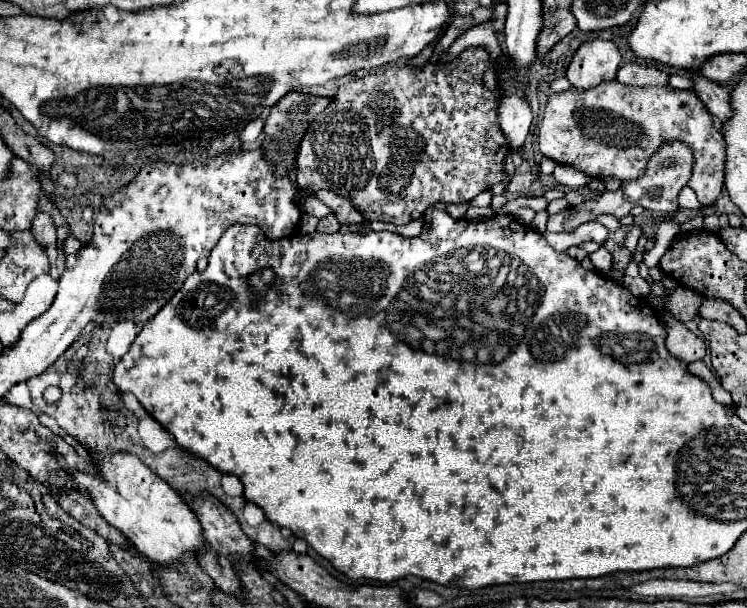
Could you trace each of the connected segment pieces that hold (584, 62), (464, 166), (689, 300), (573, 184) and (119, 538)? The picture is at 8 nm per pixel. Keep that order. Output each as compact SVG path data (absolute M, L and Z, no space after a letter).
M599 38L589 40L575 52L567 68L567 80L577 90L589 90L601 82L615 80L619 64L621 54L613 42Z
M467 48L461 52L457 62L451 62L447 66L441 64L423 64L419 68L407 68L403 66L385 66L377 72L371 72L363 78L351 80L347 84L341 84L333 96L333 102L309 124L309 130L303 134L303 140L297 150L297 184L305 192L317 192L321 188L333 190L339 196L347 196L351 204L363 214L367 220L379 220L379 222L389 222L395 226L405 226L413 220L417 220L425 208L437 204L437 202L467 202L475 198L479 192L489 190L493 184L499 184L505 180L503 176L503 160L509 154L509 142L503 136L499 122L497 122L497 106L499 106L499 94L491 94L485 90L481 84L481 76L489 68L491 58L483 48Z
M677 286L671 296L667 298L665 308L679 320L679 322L689 322L699 314L699 306L703 302L703 296L685 288L685 286Z
M555 164L553 178L555 178L557 184L567 186L569 190L585 188L585 186L591 182L591 178L589 178L587 174L581 174L579 170L573 170L571 166L565 166L565 164Z
M69 490L69 494L59 494L57 500L63 506L63 510L67 510L75 520L85 524L87 528L101 534L107 542L113 542L119 546L127 544L127 538L117 528L109 526L109 522L105 522L105 518L99 518L97 508L93 506L93 502L87 500L87 496L83 496L75 490Z

